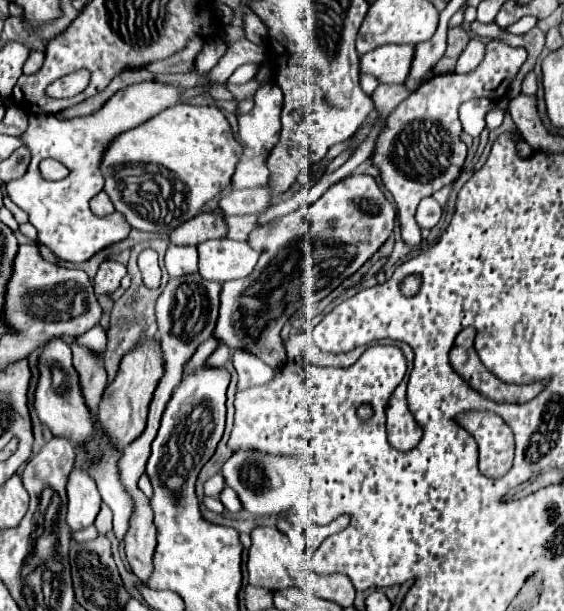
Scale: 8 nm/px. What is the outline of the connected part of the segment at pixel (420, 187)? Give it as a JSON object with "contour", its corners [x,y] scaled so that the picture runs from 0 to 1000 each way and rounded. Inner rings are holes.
{"contour":[[[885,64],[863,70],[856,103],[828,119],[793,119],[793,123],[768,123],[764,129],[750,133],[739,149],[732,149],[722,162],[715,162],[700,178],[697,188],[686,191],[679,214],[665,234],[661,267],[672,270],[679,303],[700,326],[704,336],[704,358],[711,372],[711,388],[722,401],[743,401],[746,381],[736,362],[736,345],[746,326],[764,322],[789,303],[800,303],[821,273],[828,257],[828,241],[814,227],[817,221],[817,198],[810,178],[821,165],[839,159],[863,159],[871,165],[888,165],[910,126],[920,119],[924,106],[934,97],[934,83],[924,77],[895,74]]]}

